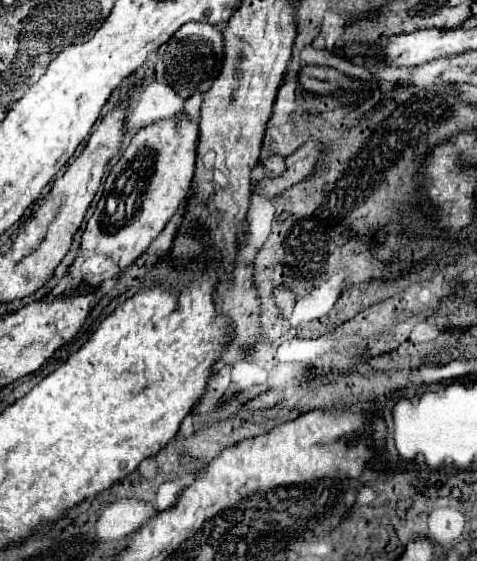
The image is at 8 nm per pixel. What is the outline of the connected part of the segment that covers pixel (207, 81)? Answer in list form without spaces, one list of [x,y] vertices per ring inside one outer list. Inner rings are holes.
[[[185,24],[177,30],[159,50],[157,50],[157,66],[155,66],[155,80],[171,86],[183,100],[187,100],[193,92],[205,92],[211,88],[213,82],[213,68],[215,78],[219,76],[221,64],[225,56],[225,40],[223,32],[211,24]]]

